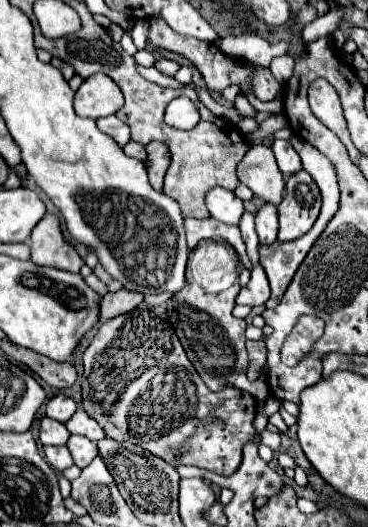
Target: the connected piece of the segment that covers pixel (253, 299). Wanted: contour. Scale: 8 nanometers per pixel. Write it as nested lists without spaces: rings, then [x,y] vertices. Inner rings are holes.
[[[258,265],[252,269],[250,283],[240,289],[240,293],[236,297],[236,305],[256,307],[256,305],[264,305],[268,301],[268,297],[270,297],[270,285],[266,279],[266,271]]]

